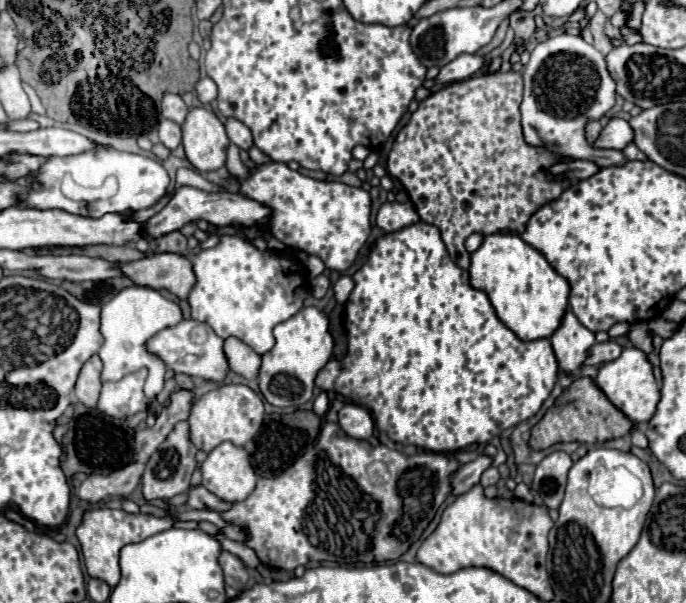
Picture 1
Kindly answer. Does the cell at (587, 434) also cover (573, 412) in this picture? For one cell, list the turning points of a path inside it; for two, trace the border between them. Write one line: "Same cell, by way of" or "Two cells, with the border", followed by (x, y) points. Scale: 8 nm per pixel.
Same cell, by way of (579, 423)

